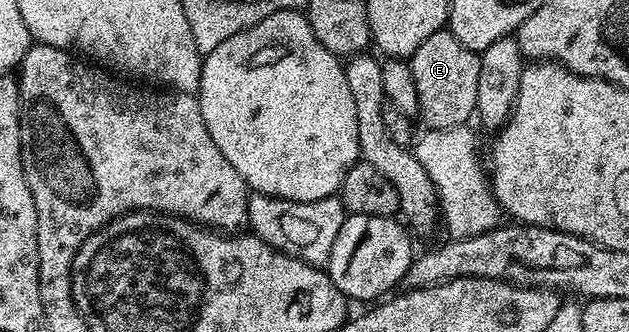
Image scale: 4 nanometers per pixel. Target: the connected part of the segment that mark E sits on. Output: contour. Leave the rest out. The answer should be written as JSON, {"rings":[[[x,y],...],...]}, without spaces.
{"rings":[[[448,28],[435,31],[435,35],[419,43],[408,63],[411,75],[415,75],[415,91],[419,91],[419,117],[428,128],[459,127],[476,114],[480,62],[480,56],[463,47]]]}

